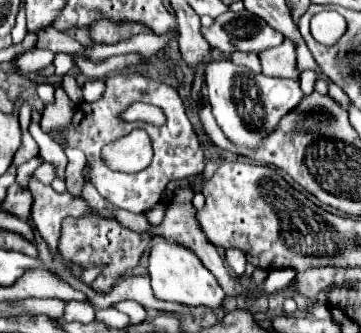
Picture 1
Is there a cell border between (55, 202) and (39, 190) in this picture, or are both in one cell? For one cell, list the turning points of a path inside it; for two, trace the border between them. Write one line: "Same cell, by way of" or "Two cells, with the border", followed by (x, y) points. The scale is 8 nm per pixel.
Same cell, by way of (49, 193)

